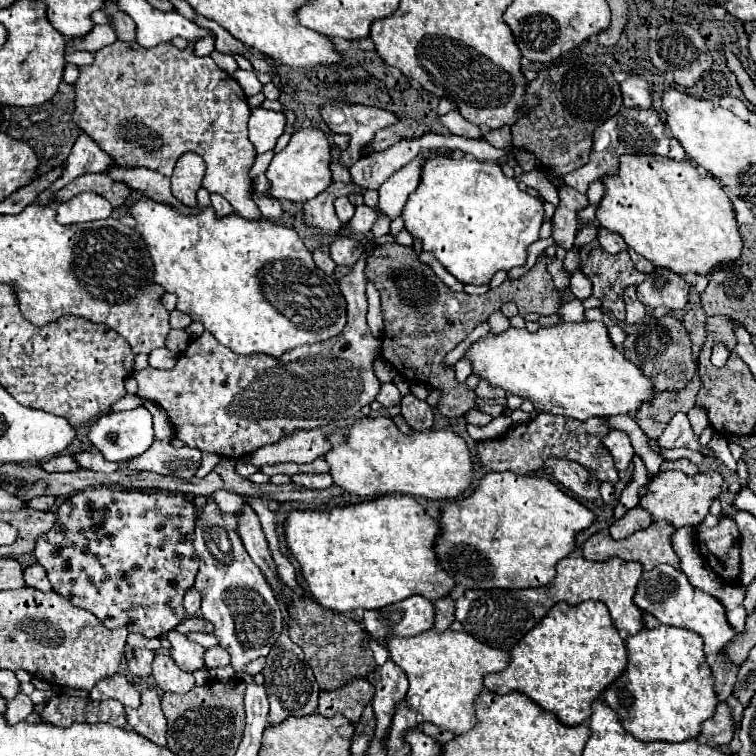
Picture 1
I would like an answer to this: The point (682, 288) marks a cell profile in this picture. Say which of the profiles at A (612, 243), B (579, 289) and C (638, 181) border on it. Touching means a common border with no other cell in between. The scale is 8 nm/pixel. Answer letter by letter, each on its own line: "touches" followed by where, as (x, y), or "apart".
A: apart
B: apart
C: touches (668, 270)

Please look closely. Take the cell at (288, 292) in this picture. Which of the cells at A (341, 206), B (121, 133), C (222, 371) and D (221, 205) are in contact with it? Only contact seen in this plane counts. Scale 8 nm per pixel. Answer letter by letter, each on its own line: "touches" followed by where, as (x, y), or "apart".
A: apart
B: touches (245, 218)
C: touches (295, 347)
D: touches (217, 215)

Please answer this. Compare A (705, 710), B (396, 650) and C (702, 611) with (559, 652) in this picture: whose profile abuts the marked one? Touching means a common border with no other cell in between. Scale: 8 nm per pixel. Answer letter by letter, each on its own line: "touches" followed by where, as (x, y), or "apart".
A: touches (621, 673)
B: touches (496, 672)
C: apart

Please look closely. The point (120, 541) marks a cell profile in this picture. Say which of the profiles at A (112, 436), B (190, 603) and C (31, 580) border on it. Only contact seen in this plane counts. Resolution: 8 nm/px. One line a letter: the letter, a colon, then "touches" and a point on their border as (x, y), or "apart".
A: apart
B: touches (183, 599)
C: touches (46, 574)

